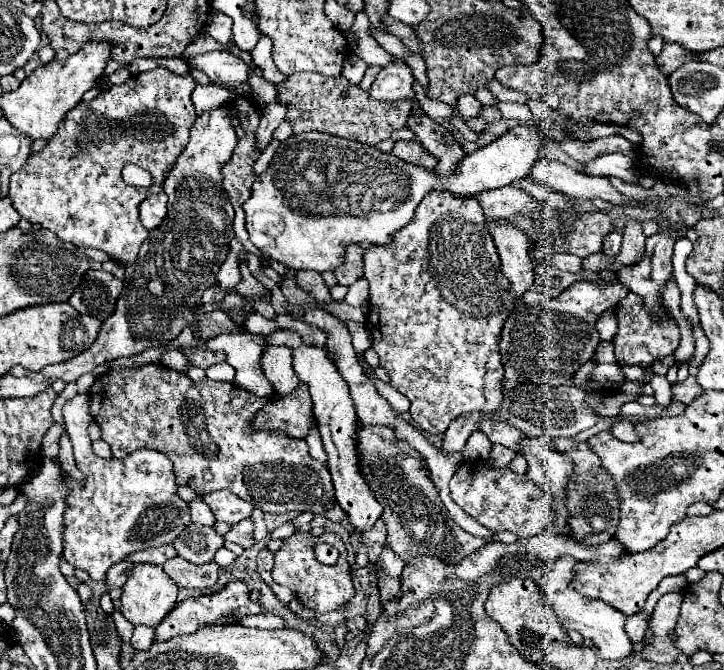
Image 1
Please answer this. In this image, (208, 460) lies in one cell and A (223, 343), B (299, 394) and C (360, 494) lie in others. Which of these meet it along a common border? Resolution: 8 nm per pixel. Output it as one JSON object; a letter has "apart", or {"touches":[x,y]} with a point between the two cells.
{"A":{"touches":[250,391]},"B":{"touches":[271,428]},"C":{"touches":[334,491]}}

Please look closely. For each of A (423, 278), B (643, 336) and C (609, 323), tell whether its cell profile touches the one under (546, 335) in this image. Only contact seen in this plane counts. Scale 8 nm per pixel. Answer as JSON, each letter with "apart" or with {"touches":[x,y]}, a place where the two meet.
{"A":{"touches":[500,340]},"B":{"touches":[620,300]},"C":{"touches":[596,321]}}

